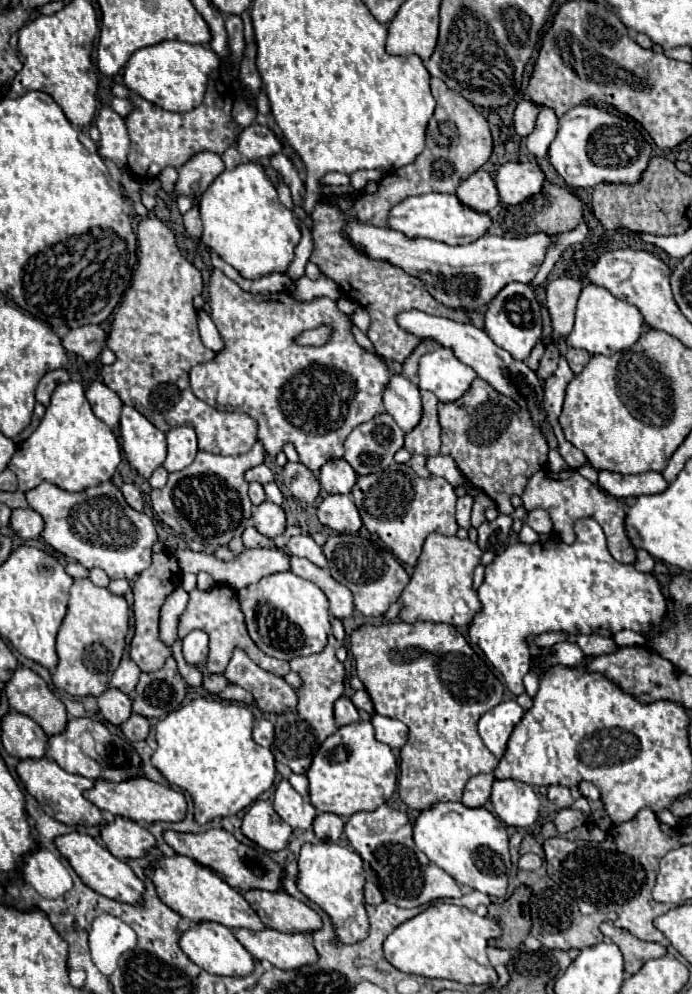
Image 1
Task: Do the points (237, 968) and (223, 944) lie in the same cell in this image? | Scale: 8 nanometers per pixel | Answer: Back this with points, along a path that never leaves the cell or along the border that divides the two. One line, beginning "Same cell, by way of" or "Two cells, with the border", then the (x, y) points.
Same cell, by way of (228, 957)

